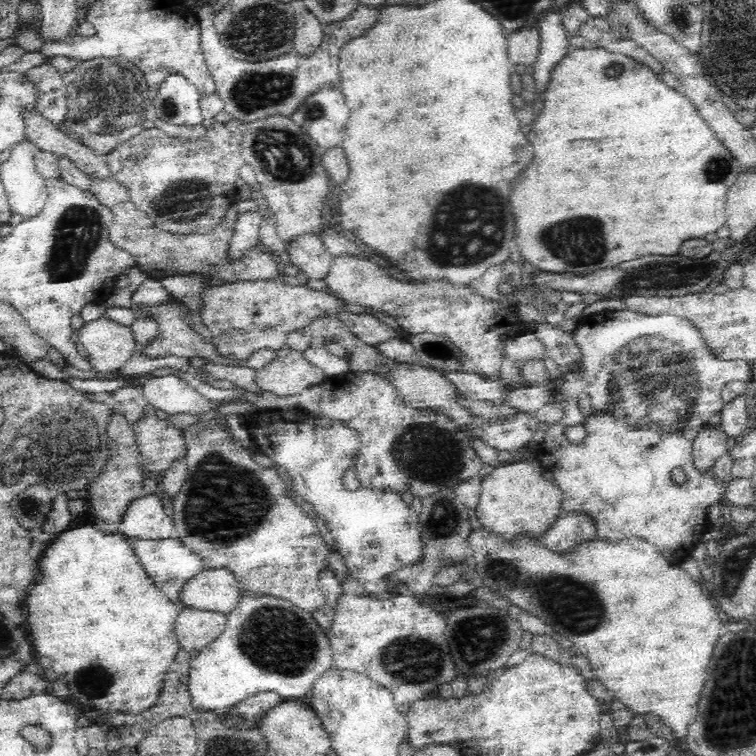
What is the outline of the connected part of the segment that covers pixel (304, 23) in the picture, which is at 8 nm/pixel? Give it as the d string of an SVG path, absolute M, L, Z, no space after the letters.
M306 7L295 12L295 23L293 49L303 58L311 58L324 43L325 24Z

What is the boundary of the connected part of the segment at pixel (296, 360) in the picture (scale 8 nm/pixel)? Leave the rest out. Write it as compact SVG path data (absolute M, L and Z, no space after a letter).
M286 346L273 351L272 360L256 369L259 387L285 395L326 378L320 366L308 361L303 351Z

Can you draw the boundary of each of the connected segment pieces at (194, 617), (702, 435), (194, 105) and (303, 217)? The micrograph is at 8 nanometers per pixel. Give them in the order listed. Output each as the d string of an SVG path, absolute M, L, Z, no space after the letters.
M180 608L174 623L180 648L191 654L210 644L224 627L224 613L193 608Z
M704 425L693 442L694 463L700 469L710 470L713 464L730 449L733 439L722 425Z
M171 75L164 82L163 88L160 93L152 98L151 106L156 111L156 117L161 121L167 122L174 126L198 126L202 125L205 117L201 110L201 95L198 90L188 83L188 80L181 75Z
M268 114L248 121L239 140L245 164L253 166L263 196L275 216L276 232L286 242L299 234L316 234L322 229L329 179L321 163L324 149L304 128L286 114Z

